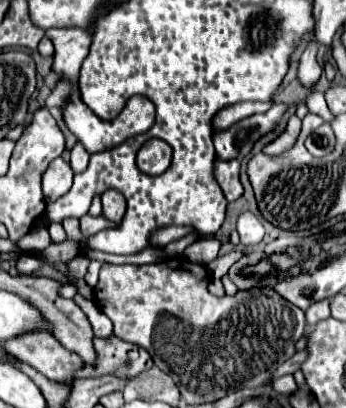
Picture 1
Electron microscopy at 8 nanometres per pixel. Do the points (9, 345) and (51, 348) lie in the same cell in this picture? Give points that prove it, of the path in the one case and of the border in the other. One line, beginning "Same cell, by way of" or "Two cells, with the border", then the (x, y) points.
Same cell, by way of (37, 356)

